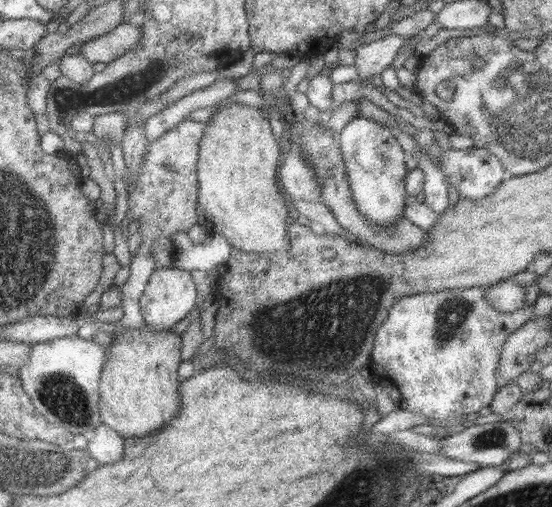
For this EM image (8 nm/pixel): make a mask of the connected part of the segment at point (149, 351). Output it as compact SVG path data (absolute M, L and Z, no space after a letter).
M149 324L140 328L120 325L112 331L114 340L109 344L102 371L101 418L114 431L129 437L149 437L161 431L181 411L179 365L181 365L184 339L182 334L158 330Z

